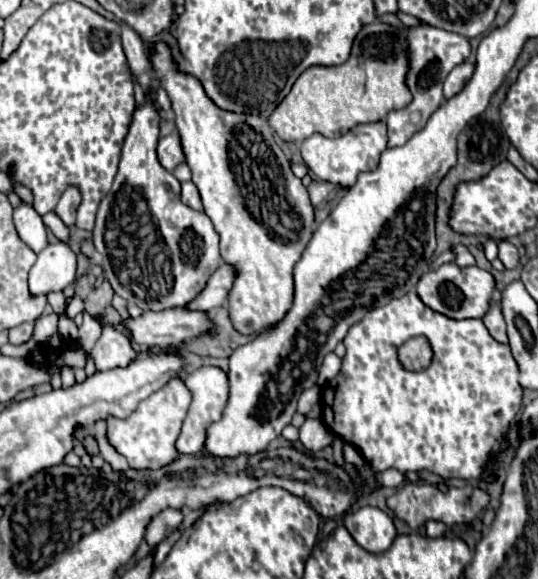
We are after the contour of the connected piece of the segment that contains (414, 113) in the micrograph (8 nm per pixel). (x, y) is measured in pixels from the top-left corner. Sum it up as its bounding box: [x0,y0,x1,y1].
[386,25,470,147]

